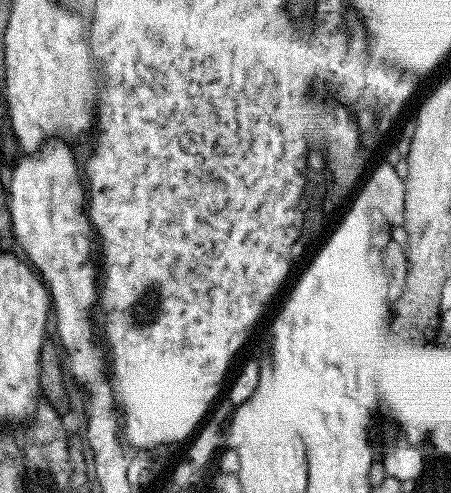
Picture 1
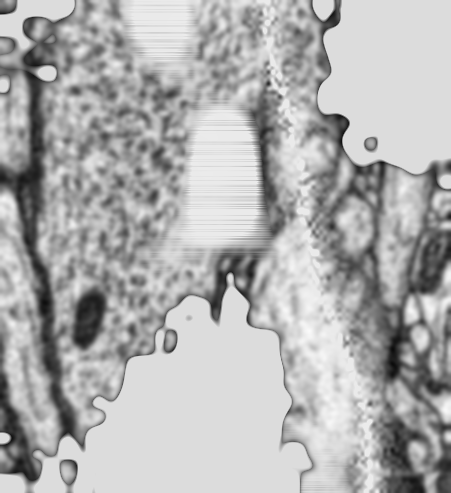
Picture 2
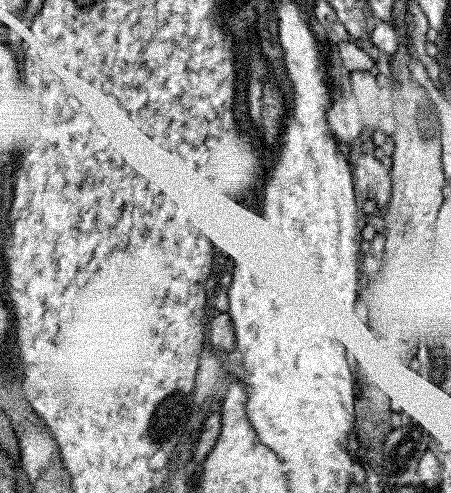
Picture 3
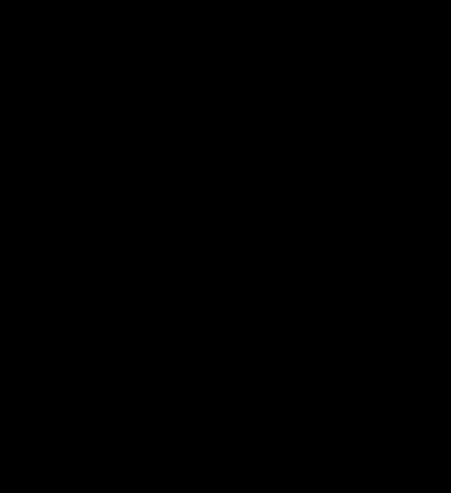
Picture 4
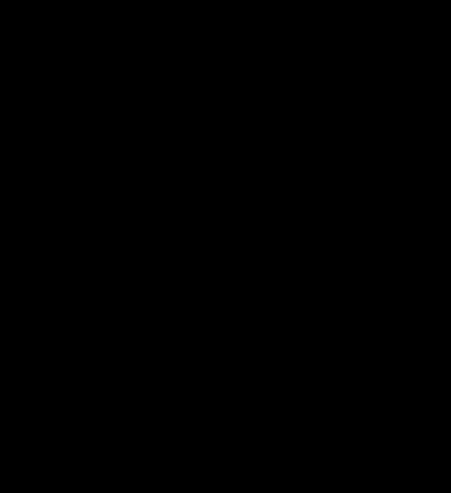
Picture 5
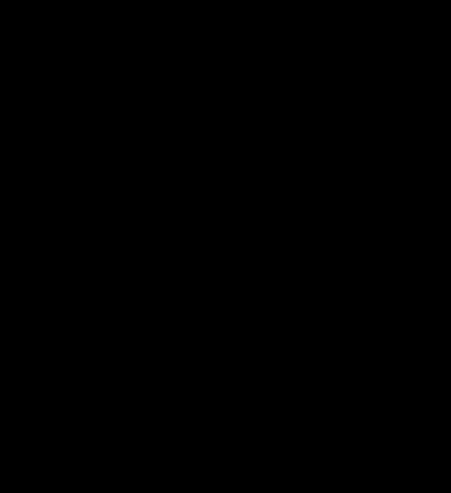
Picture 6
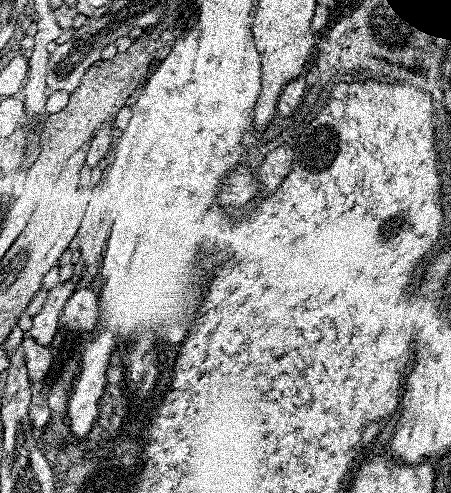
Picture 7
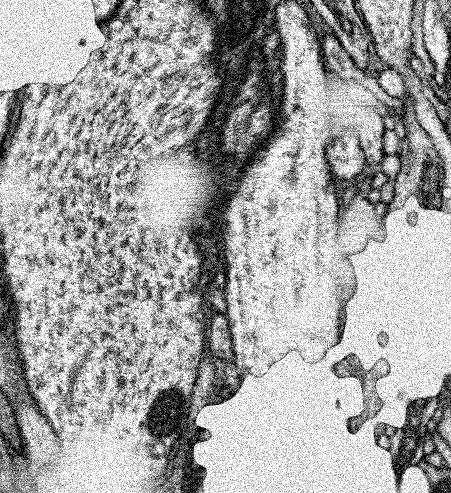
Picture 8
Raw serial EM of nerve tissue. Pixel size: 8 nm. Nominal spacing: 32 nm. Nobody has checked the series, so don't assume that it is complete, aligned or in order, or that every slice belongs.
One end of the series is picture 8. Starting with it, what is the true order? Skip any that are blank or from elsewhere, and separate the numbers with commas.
8, 3, 7, 1, 2

